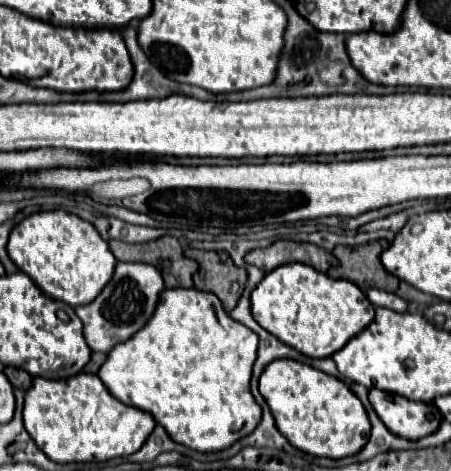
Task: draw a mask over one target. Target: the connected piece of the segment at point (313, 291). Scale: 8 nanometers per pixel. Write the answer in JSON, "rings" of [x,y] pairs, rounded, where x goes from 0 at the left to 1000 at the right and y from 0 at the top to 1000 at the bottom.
{"rings":[[[627,561],[570,603],[557,624],[561,675],[627,730],[685,760],[729,760],[792,713],[831,671],[809,620],[774,594],[738,594],[681,561]]]}

